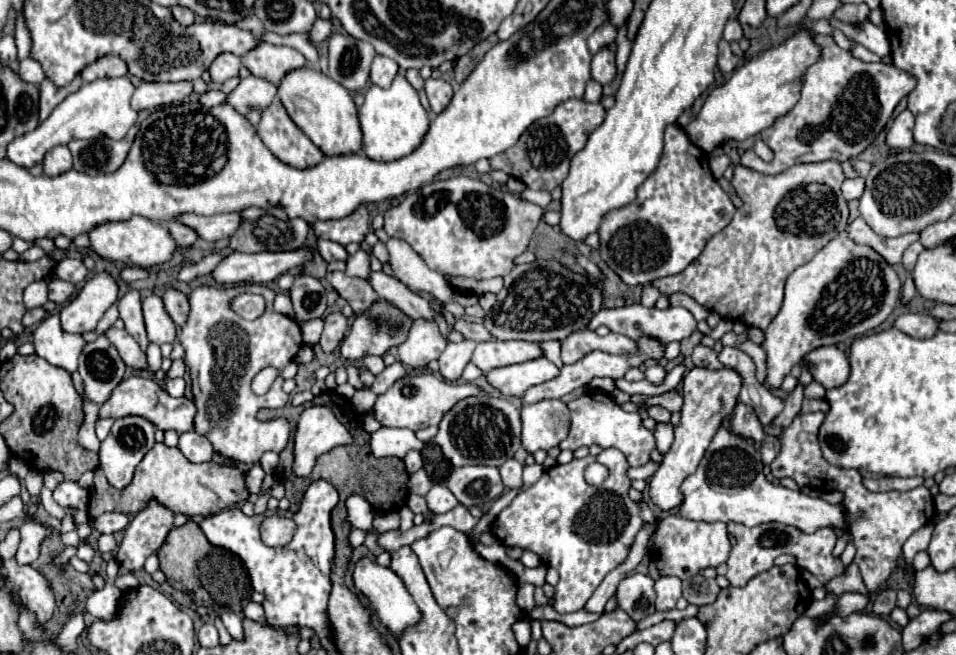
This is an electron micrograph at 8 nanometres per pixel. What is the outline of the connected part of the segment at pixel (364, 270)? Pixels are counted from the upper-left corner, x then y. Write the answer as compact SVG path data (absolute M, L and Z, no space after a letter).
M358 251L354 253L350 259L348 259L348 267L346 267L346 275L352 275L352 277L360 277L360 279L366 279L370 277L372 269L370 269L370 255L366 251Z

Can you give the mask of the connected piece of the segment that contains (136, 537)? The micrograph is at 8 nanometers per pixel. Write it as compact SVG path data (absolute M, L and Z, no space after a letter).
M156 501L148 505L148 509L140 511L124 531L124 539L118 545L118 563L128 571L138 571L144 567L148 555L156 553L174 521L174 513Z

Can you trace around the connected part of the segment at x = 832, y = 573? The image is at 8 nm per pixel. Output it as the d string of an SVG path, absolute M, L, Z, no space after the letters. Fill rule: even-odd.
M728 523L728 533L732 533L738 539L738 543L730 551L728 573L725 575L726 579L732 583L732 587L744 587L752 577L768 571L774 565L774 559L778 555L796 557L796 567L814 573L822 583L828 583L830 579L842 575L846 569L840 557L832 555L832 547L836 543L836 533L832 529L818 529L816 533L806 535L798 531L796 527L782 525L782 523L766 523L766 525L756 525L752 529L744 525Z

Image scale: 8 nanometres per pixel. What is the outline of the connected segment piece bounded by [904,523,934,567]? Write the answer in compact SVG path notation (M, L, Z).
M928 523L928 525L920 527L914 535L908 537L908 541L904 543L904 561L906 561L906 567L910 567L910 563L912 563L912 559L914 559L914 555L918 551L922 551L922 549L928 547L930 537L932 537L932 529L934 529L934 525Z

